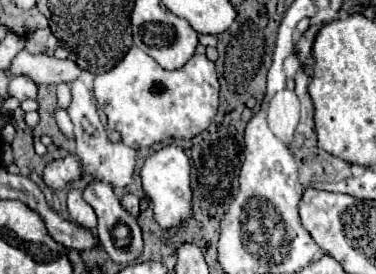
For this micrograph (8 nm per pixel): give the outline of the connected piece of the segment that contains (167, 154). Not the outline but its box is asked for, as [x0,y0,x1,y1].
[142,145,192,231]

